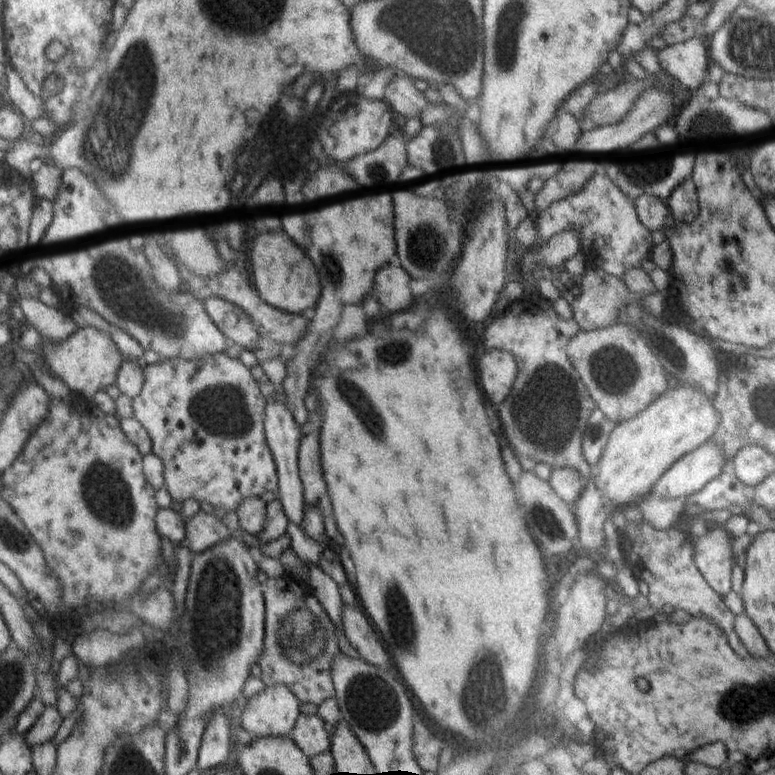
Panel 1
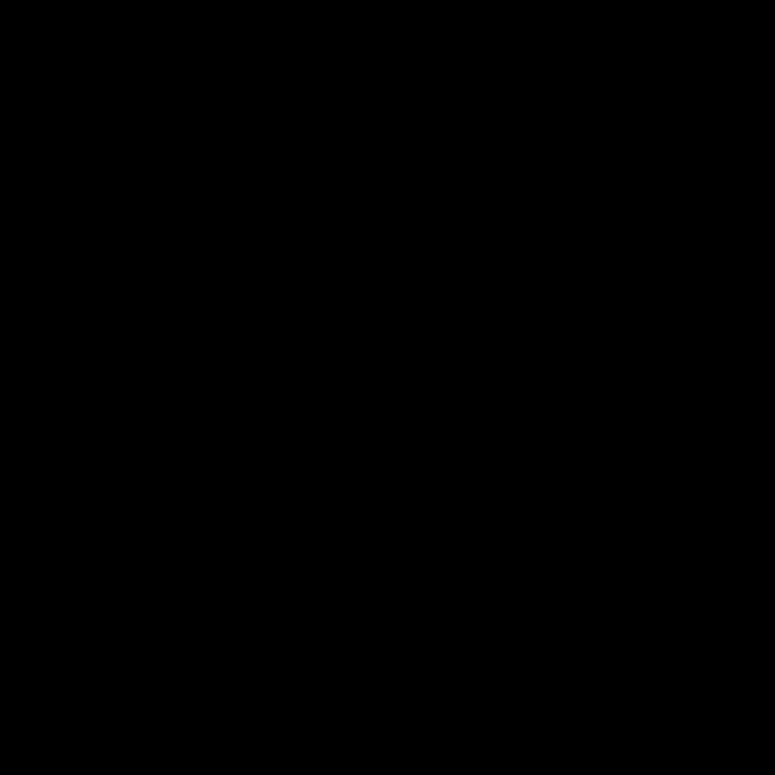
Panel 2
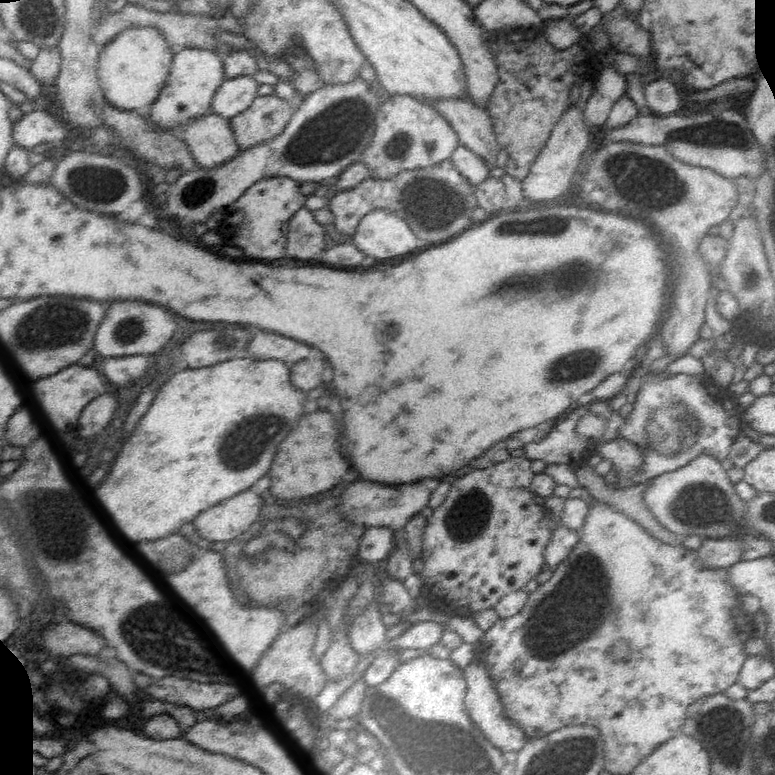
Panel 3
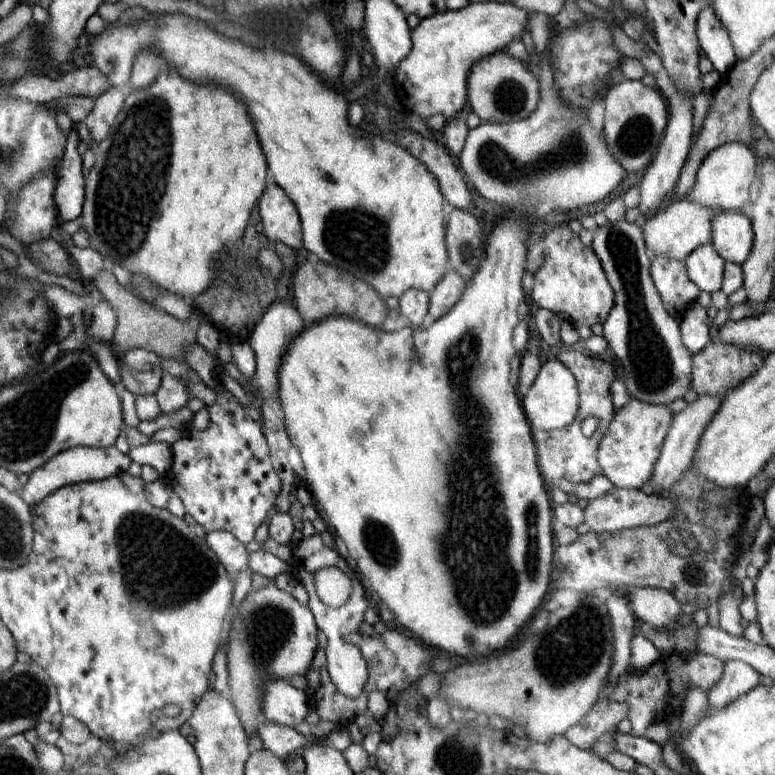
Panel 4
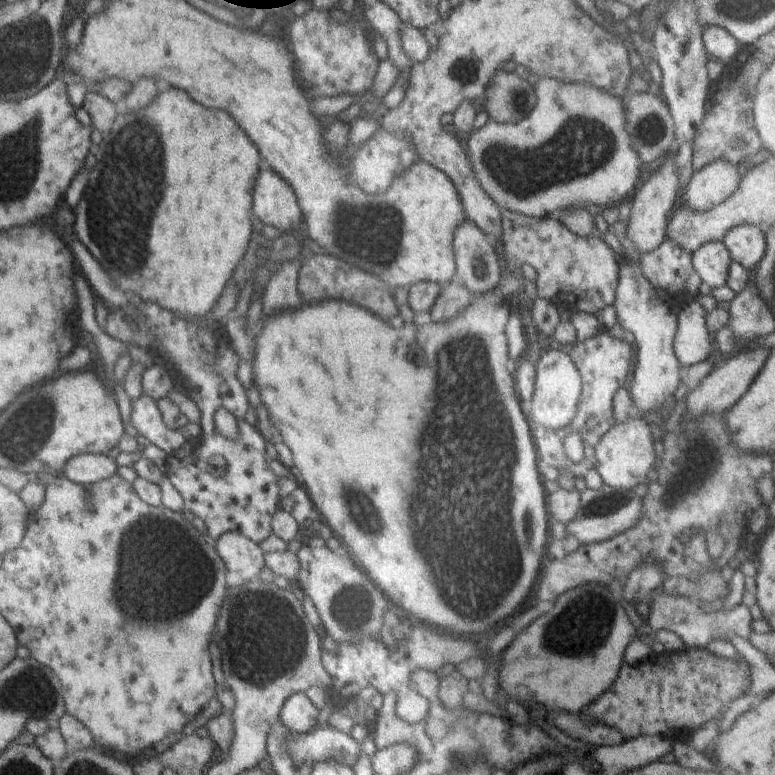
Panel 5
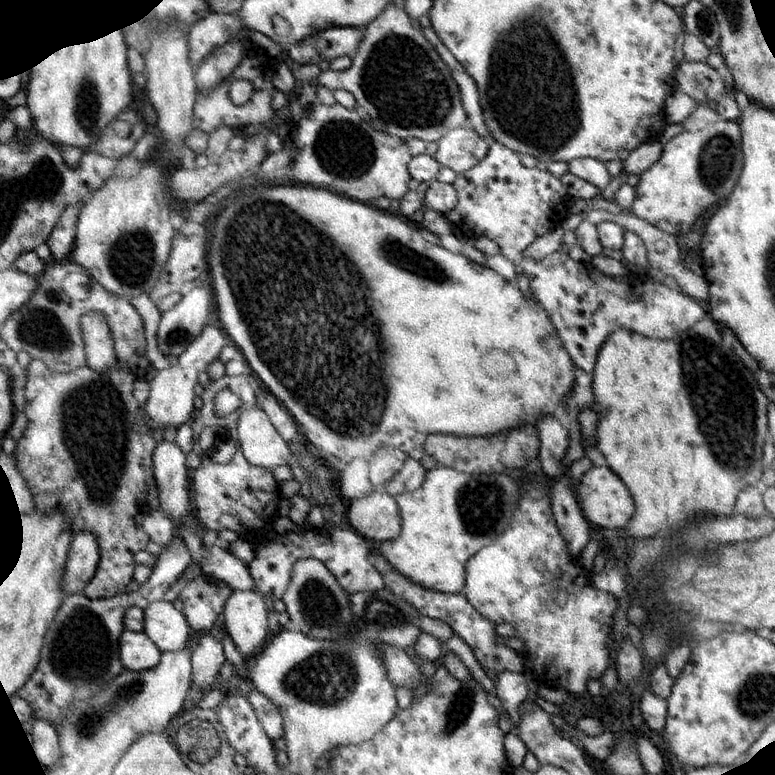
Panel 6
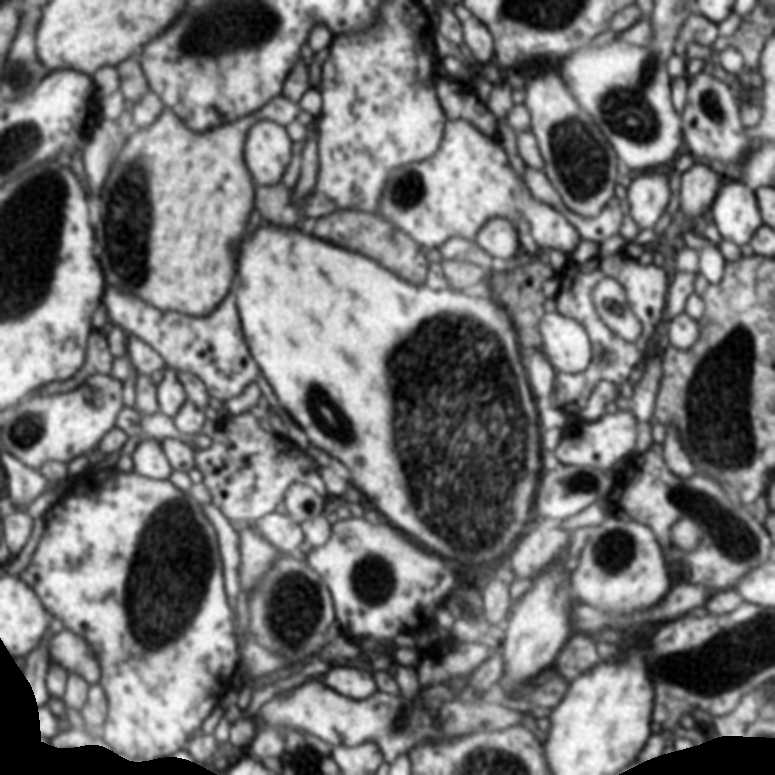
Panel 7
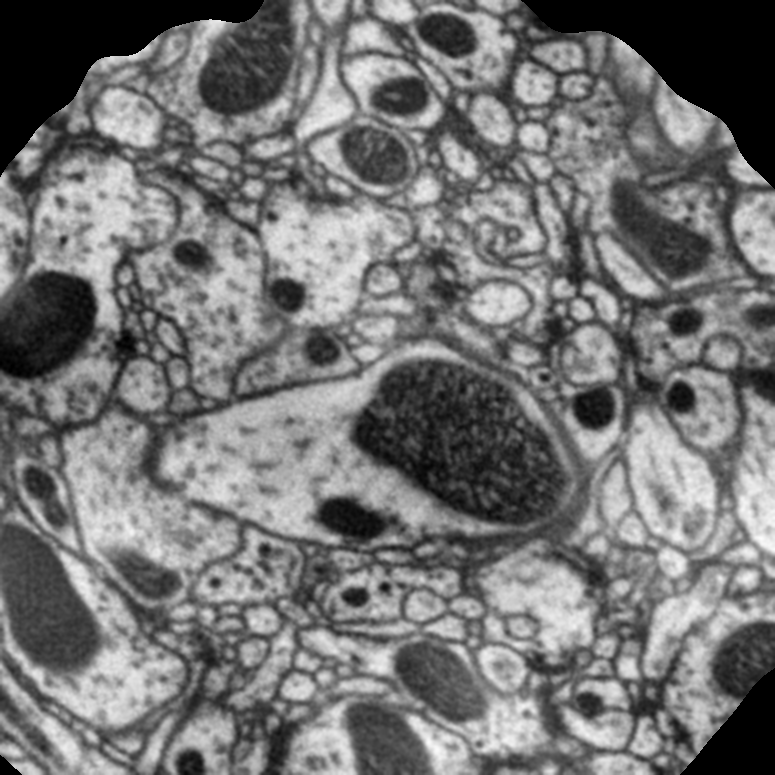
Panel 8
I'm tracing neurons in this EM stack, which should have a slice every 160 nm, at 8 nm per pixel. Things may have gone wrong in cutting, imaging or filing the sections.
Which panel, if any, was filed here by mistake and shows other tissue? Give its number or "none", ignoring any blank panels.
none

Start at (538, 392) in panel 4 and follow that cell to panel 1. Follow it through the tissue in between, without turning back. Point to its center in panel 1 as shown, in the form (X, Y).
(497, 370)

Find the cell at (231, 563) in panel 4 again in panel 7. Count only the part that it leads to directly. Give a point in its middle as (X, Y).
(284, 533)

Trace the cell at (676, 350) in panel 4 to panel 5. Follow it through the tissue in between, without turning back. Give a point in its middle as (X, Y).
(658, 373)

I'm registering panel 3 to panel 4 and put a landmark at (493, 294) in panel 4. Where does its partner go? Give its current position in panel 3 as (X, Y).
(276, 298)

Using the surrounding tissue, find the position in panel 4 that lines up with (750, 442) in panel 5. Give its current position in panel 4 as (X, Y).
(750, 442)

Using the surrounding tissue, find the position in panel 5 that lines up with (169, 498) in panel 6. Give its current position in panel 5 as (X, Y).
(660, 372)

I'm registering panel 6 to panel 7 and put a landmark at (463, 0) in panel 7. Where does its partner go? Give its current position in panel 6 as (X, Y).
(495, 717)

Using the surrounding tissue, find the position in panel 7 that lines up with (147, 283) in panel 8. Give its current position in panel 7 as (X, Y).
(334, 77)

